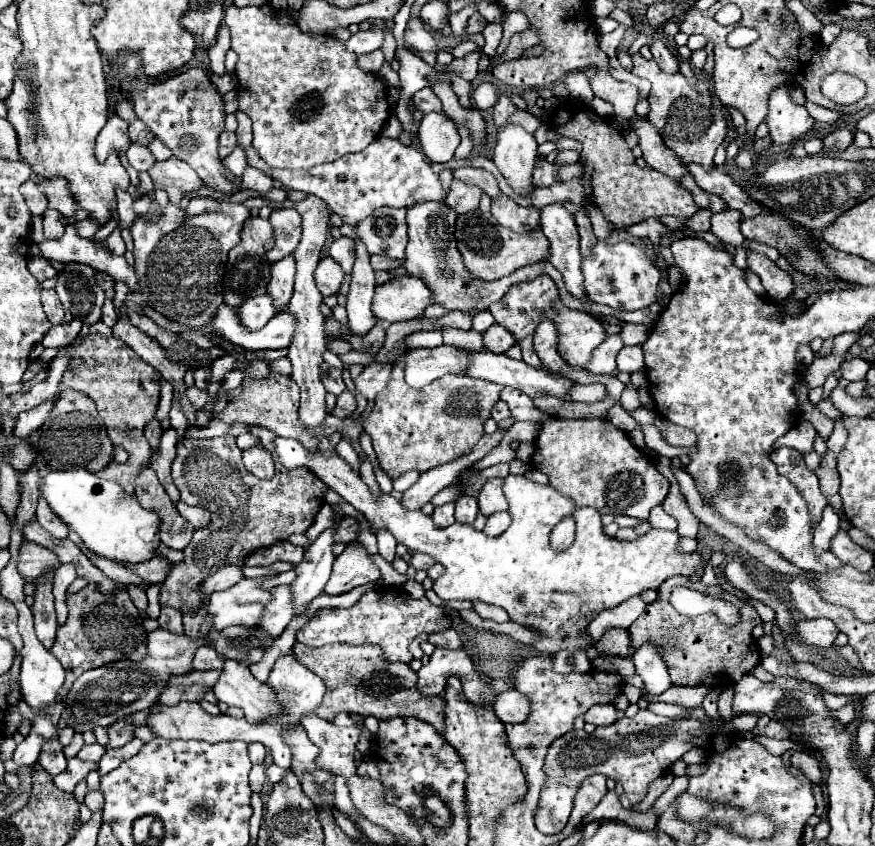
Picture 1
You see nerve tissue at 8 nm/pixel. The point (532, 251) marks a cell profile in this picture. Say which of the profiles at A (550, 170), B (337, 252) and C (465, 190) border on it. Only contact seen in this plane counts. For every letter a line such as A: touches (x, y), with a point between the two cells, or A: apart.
A: apart
B: apart
C: touches (467, 212)

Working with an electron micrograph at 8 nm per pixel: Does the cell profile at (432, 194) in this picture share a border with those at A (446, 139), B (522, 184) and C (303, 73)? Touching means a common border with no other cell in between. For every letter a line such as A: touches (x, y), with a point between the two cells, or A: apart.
A: touches (425, 155)
B: apart
C: touches (327, 162)

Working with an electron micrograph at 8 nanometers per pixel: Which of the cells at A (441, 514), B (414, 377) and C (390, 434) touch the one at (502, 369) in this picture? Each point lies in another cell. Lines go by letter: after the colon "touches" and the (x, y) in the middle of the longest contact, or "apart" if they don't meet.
A: apart
B: touches (468, 360)
C: touches (485, 380)

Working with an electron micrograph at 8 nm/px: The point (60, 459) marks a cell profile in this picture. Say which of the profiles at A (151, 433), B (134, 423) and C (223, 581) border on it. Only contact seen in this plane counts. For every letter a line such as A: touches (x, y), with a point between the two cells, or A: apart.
A: apart
B: touches (95, 406)
C: apart

